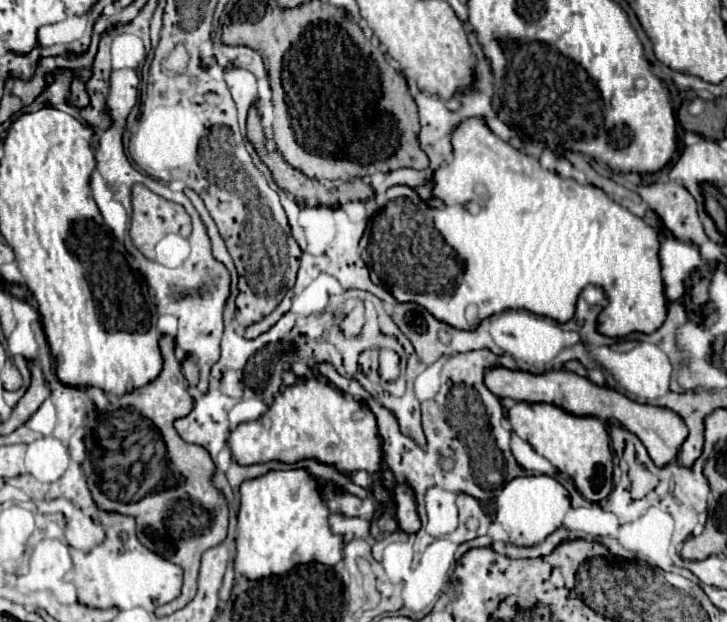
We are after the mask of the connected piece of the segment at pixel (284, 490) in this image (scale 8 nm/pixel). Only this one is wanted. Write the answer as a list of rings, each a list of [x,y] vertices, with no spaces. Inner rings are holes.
[[[303,469],[271,471],[263,477],[241,485],[241,507],[237,523],[237,555],[235,571],[251,581],[283,575],[295,565],[323,563],[337,565],[343,559],[343,541],[329,529],[329,513],[359,515],[361,499],[355,495],[337,493],[335,485],[319,491],[315,479]]]

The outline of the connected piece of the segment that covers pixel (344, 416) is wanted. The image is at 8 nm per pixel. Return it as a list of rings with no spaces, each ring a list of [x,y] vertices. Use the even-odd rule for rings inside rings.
[[[307,379],[293,387],[287,387],[285,393],[275,397],[273,405],[261,419],[253,423],[241,423],[231,433],[229,447],[233,453],[233,461],[239,465],[255,465],[255,463],[269,463],[269,461],[281,461],[293,465],[303,459],[315,459],[319,463],[335,467],[345,475],[351,475],[355,471],[367,471],[373,475],[383,469],[383,439],[379,435],[375,415],[369,411],[369,407],[365,405],[361,407],[351,397],[349,401],[345,401],[337,389],[333,389],[327,383],[321,383],[319,379]]]

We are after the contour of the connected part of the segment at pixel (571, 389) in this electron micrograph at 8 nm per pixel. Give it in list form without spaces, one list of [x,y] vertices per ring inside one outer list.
[[[495,367],[485,375],[485,385],[497,397],[511,397],[513,401],[525,401],[525,403],[551,403],[573,415],[599,417],[603,421],[617,421],[621,427],[635,433],[643,441],[643,445],[647,447],[657,467],[665,467],[667,463],[677,459],[677,453],[689,433],[681,417],[677,417],[677,413],[665,407],[635,403],[623,393],[607,385],[595,385],[587,377],[579,377],[577,373],[571,373],[567,369],[561,369],[561,371],[555,369],[543,375],[533,375],[525,371],[511,371],[505,367]]]

